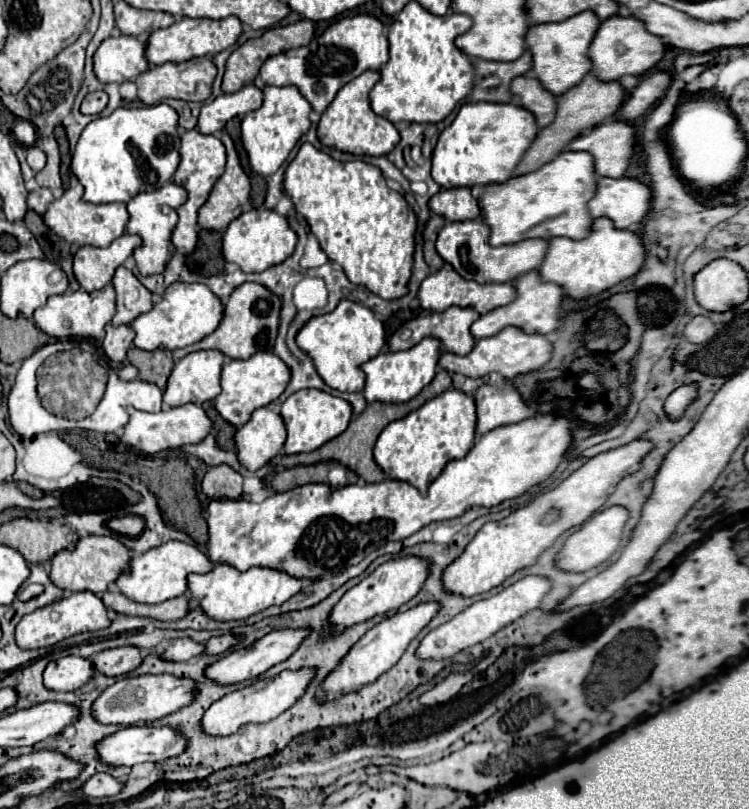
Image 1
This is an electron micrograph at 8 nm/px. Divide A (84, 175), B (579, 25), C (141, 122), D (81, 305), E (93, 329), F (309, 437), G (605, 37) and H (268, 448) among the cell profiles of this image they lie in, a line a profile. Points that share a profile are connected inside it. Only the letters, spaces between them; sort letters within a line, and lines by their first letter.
A C
B
D E
F
G
H

